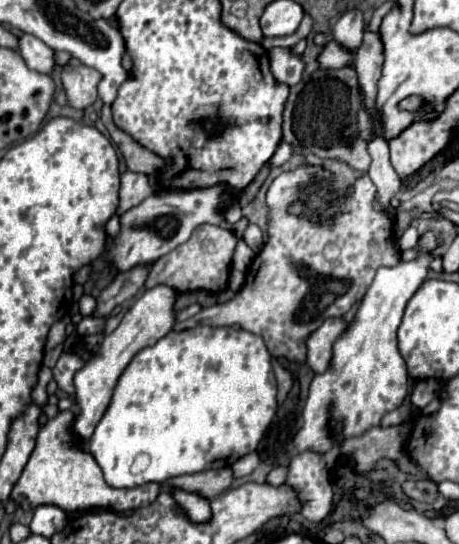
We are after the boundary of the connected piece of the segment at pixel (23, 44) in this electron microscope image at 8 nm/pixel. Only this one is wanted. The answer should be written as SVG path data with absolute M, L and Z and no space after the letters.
M22 33L18 37L18 49L20 57L26 61L26 65L34 71L40 71L40 73L52 73L54 69L54 51L44 45L44 41L40 41L38 37L34 35L28 35L28 33Z

